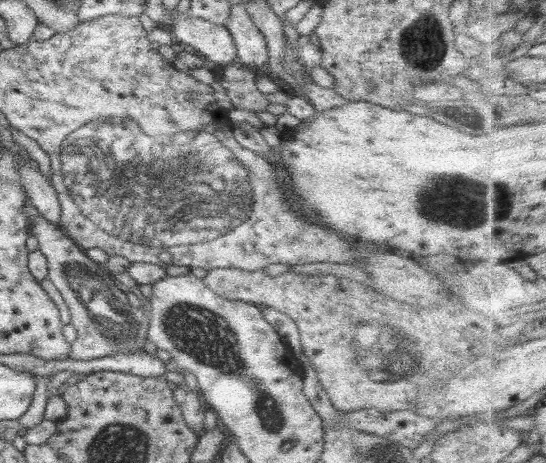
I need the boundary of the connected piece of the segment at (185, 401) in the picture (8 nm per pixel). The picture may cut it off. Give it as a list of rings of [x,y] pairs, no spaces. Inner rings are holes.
[[[186,383],[174,386],[174,399],[179,403],[183,418],[187,426],[192,428],[195,433],[205,429],[205,411],[210,409],[203,401],[198,392],[190,390]]]

